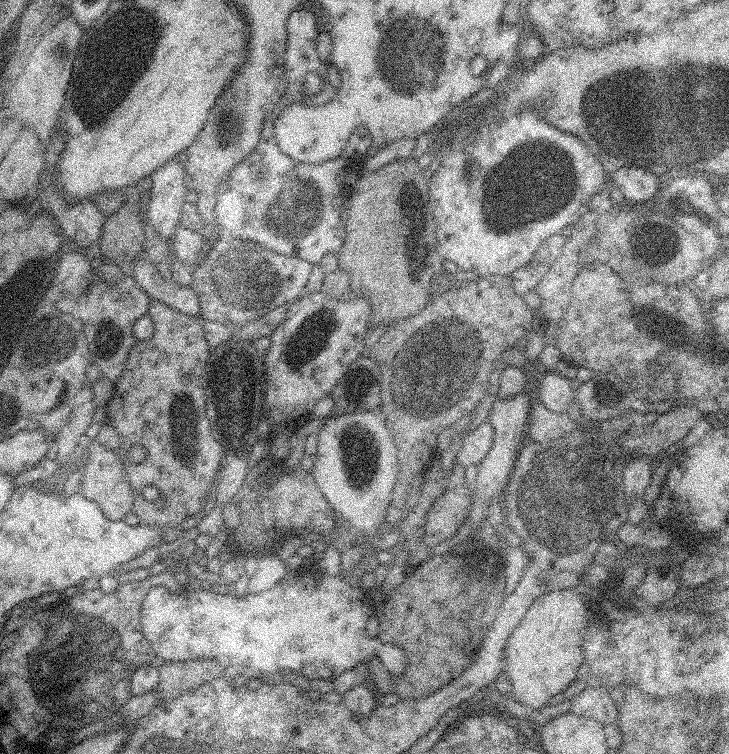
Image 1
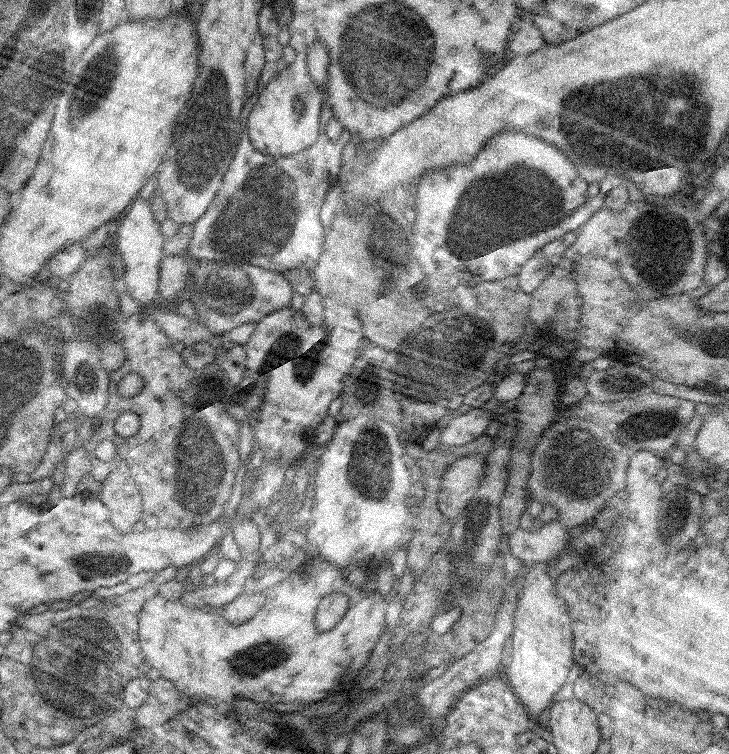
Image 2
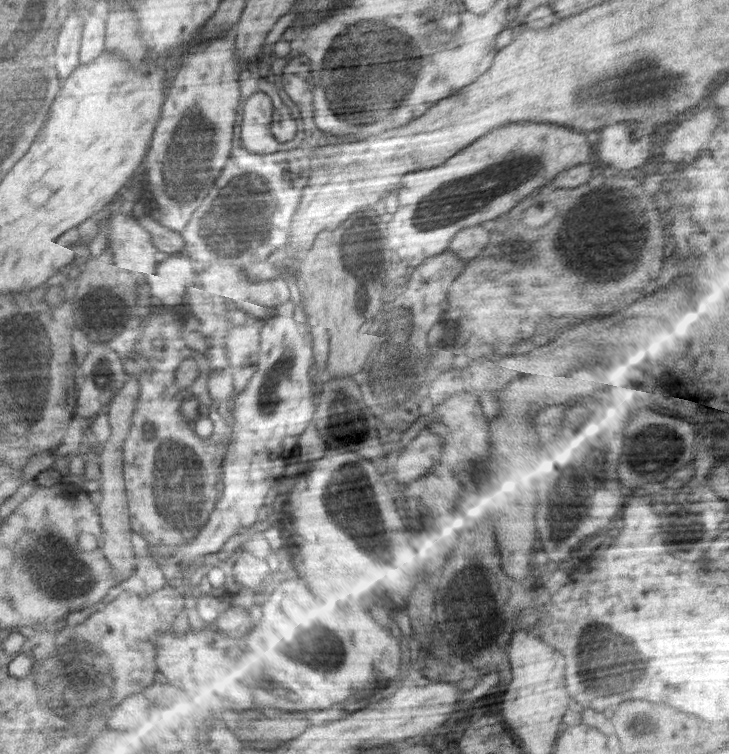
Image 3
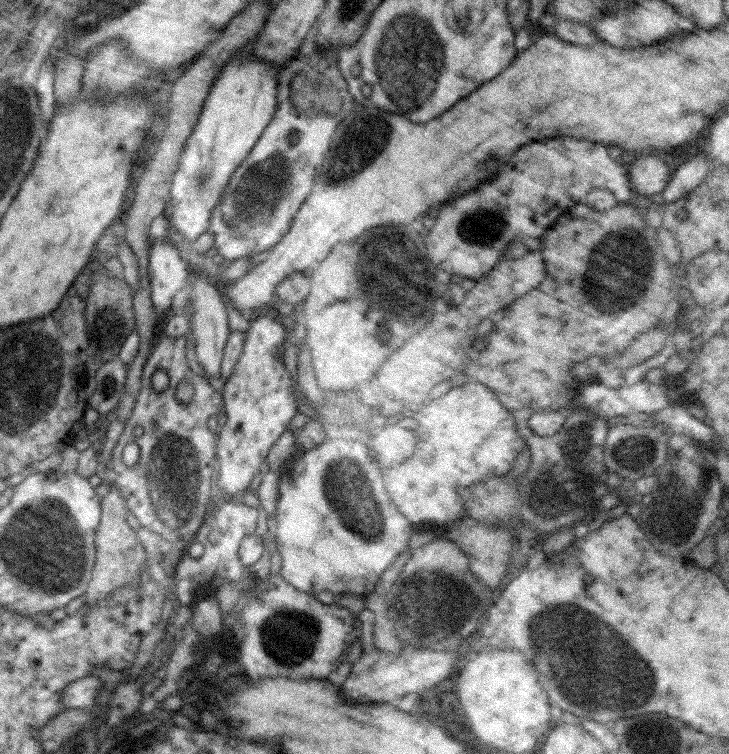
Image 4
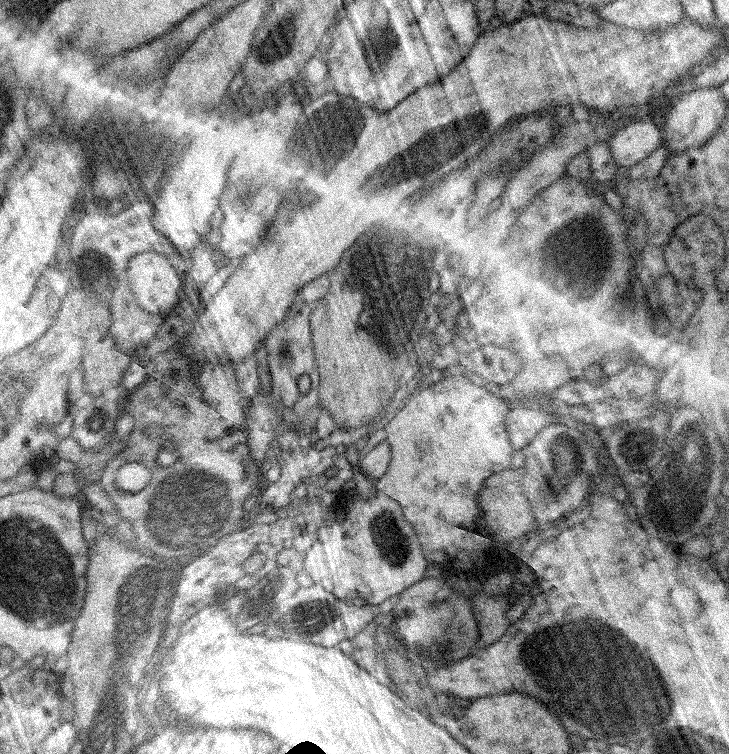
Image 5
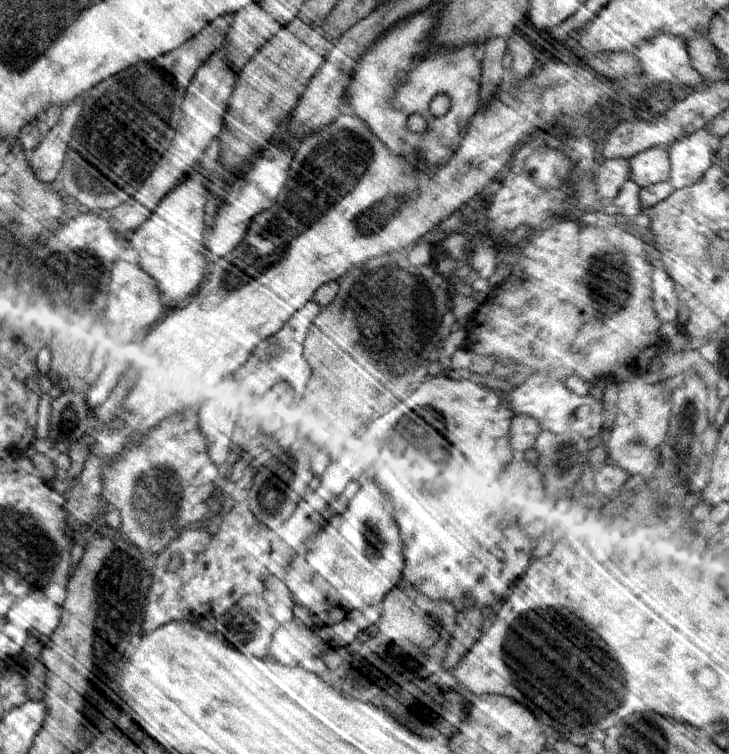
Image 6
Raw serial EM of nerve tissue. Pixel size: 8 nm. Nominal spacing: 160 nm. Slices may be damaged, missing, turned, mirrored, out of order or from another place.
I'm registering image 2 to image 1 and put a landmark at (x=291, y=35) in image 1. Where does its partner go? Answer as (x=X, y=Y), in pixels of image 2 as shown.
(x=272, y=31)

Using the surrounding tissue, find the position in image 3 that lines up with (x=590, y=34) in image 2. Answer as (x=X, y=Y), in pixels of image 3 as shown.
(x=592, y=5)

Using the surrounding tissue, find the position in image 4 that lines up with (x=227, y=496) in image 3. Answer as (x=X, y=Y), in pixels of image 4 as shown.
(x=227, y=473)

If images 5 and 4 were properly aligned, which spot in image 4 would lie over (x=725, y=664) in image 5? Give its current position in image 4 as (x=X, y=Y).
(x=728, y=666)

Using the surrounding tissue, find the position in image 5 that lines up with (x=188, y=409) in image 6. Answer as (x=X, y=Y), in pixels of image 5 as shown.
(x=222, y=435)

